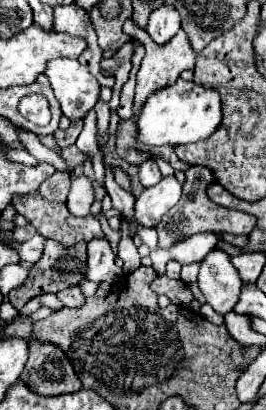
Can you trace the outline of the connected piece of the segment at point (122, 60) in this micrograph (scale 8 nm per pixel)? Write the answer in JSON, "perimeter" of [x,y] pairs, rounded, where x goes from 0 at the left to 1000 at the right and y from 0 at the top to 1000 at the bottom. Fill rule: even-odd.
{"perimeter":[[[477,102],[440,124],[432,137],[380,146],[387,171],[417,173],[432,193],[421,237],[410,246],[410,266],[417,271],[436,271],[447,259],[459,212],[477,200],[496,168],[496,134],[500,115],[492,102]]]}

